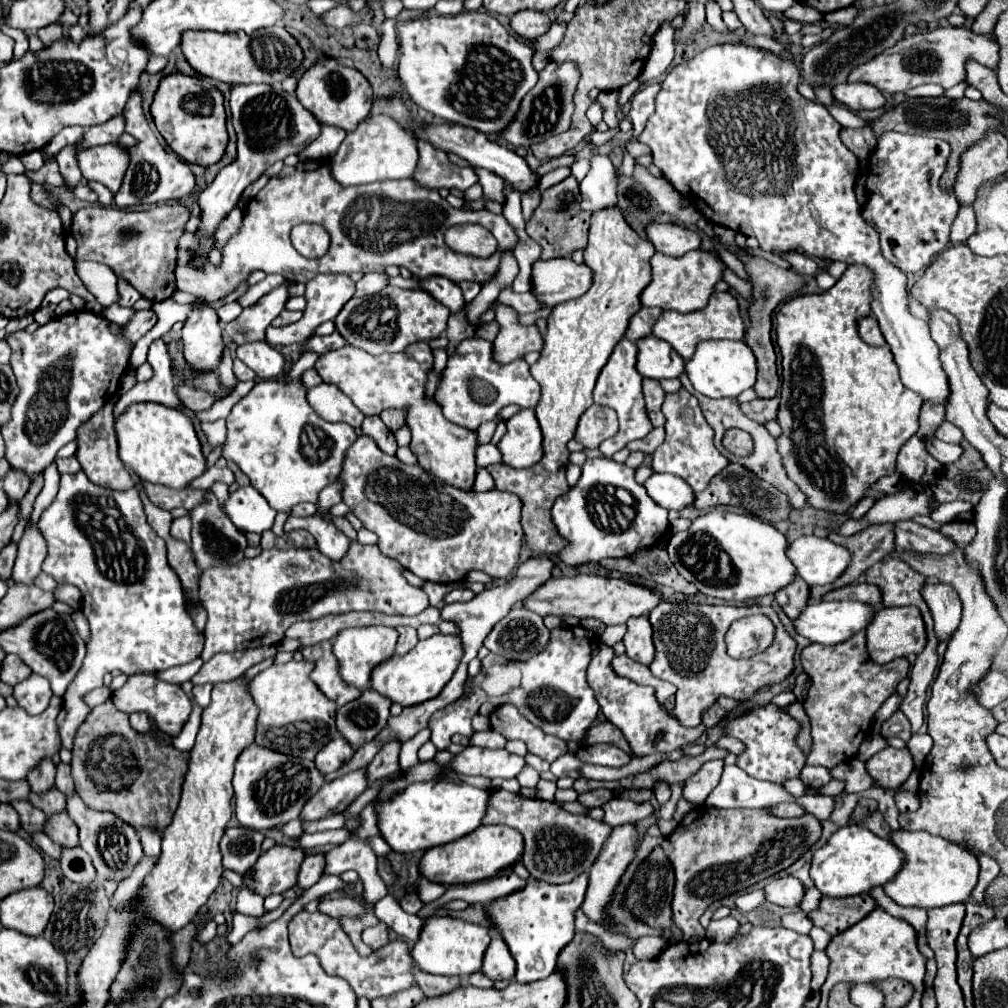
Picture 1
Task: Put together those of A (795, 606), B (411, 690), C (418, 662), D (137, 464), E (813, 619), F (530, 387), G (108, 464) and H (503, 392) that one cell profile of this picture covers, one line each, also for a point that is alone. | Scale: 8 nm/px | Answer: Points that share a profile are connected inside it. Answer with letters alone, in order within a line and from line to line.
A
B C
D
E
F H
G

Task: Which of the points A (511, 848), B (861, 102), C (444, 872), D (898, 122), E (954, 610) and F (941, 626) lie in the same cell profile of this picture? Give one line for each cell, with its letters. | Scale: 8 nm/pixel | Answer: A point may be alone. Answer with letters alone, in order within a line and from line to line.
A C
B
D
E F

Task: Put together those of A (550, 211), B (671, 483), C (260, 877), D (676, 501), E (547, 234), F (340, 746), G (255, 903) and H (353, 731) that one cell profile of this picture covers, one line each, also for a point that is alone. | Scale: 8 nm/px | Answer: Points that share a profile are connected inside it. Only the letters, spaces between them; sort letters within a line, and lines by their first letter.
A E
B D
C
F
G
H

